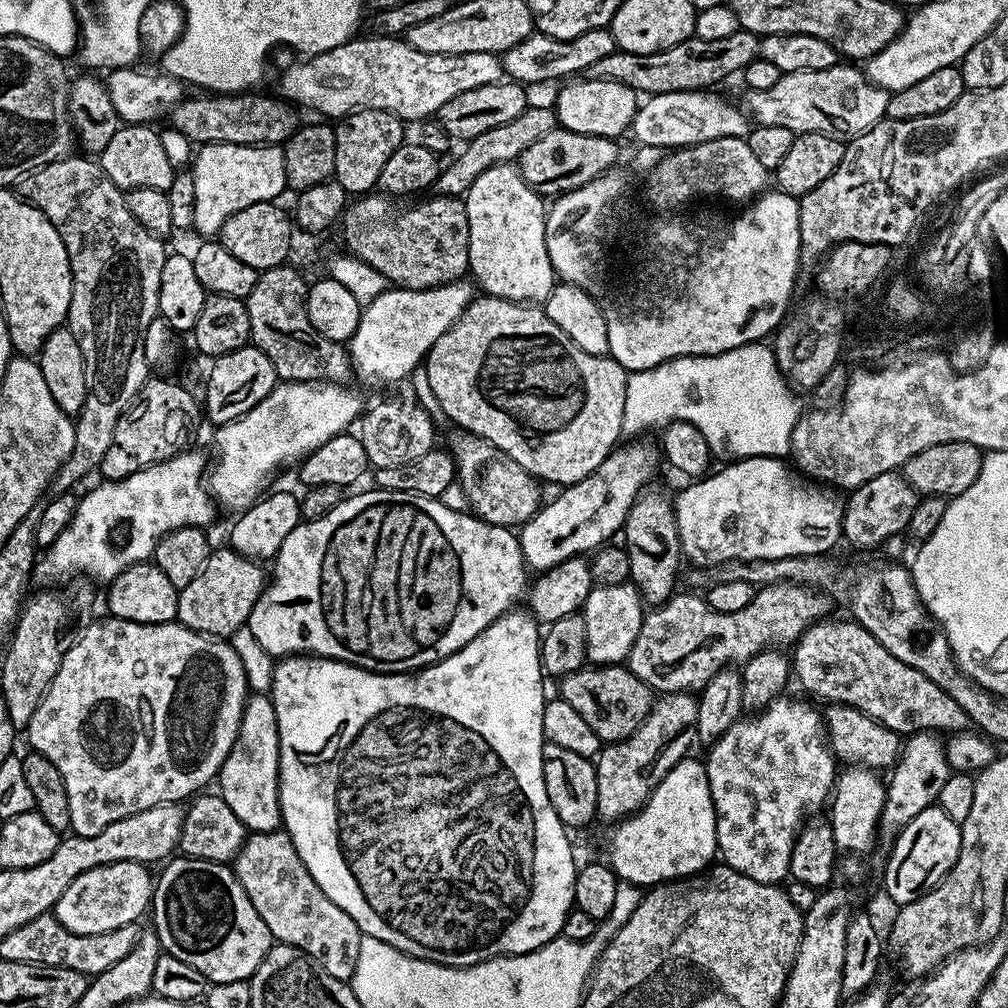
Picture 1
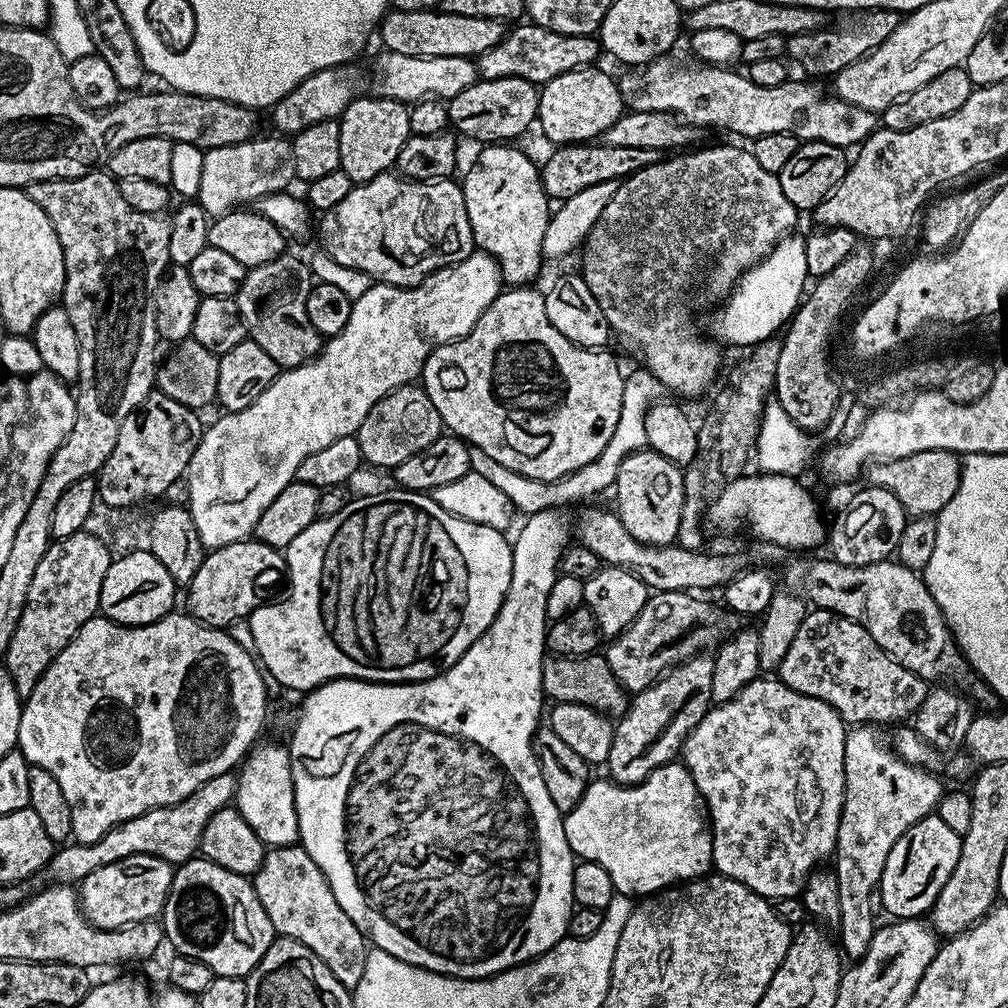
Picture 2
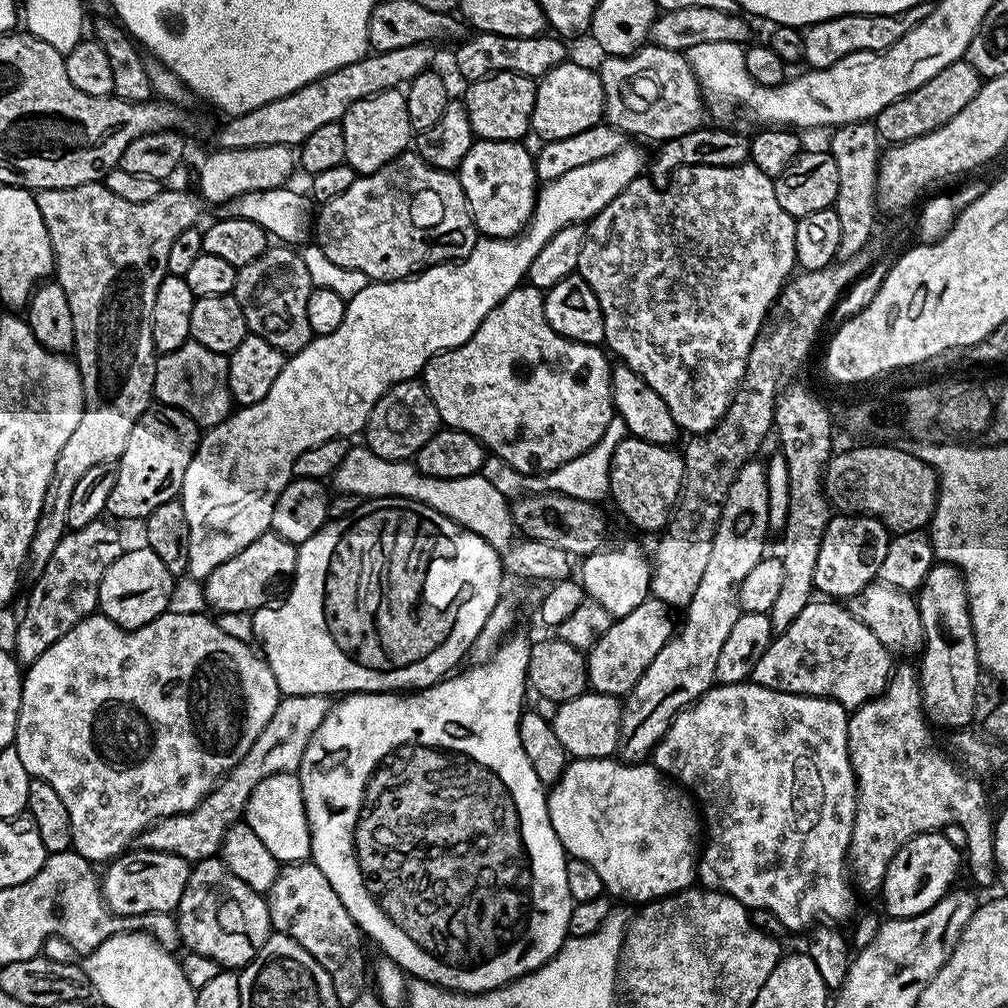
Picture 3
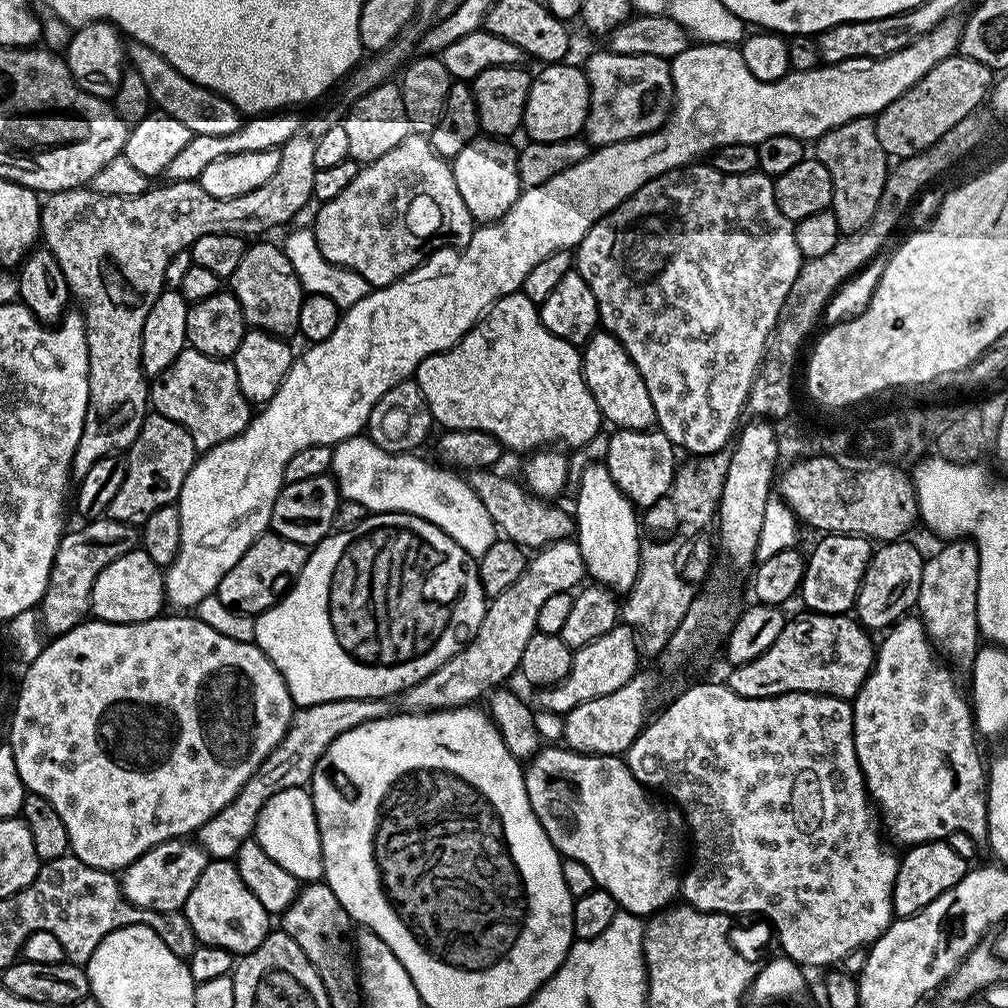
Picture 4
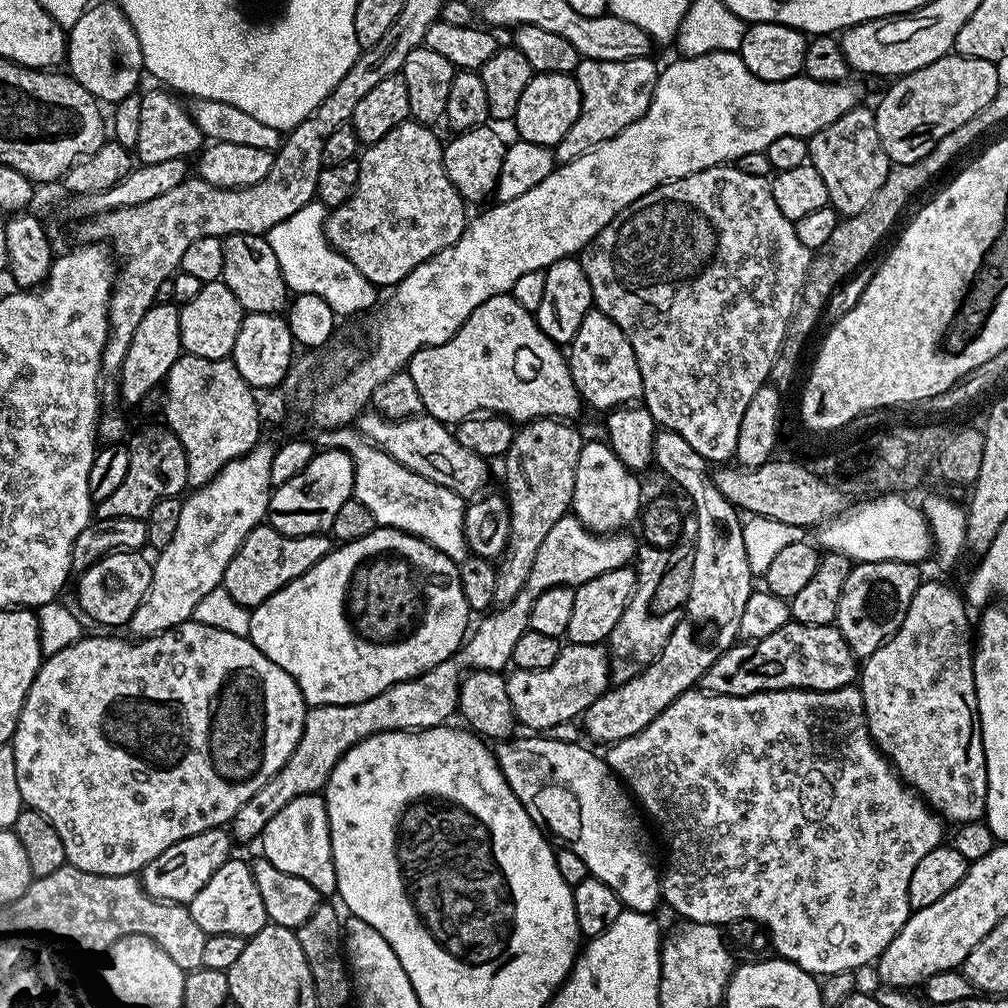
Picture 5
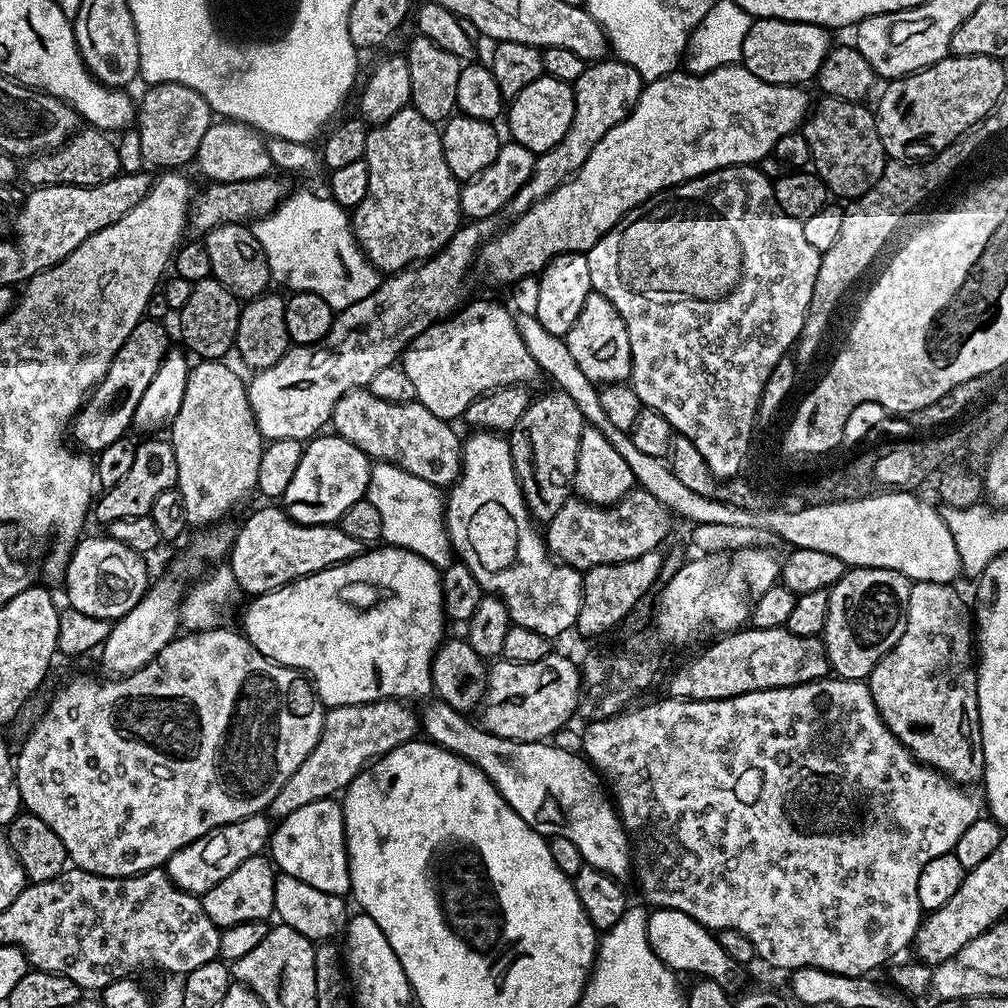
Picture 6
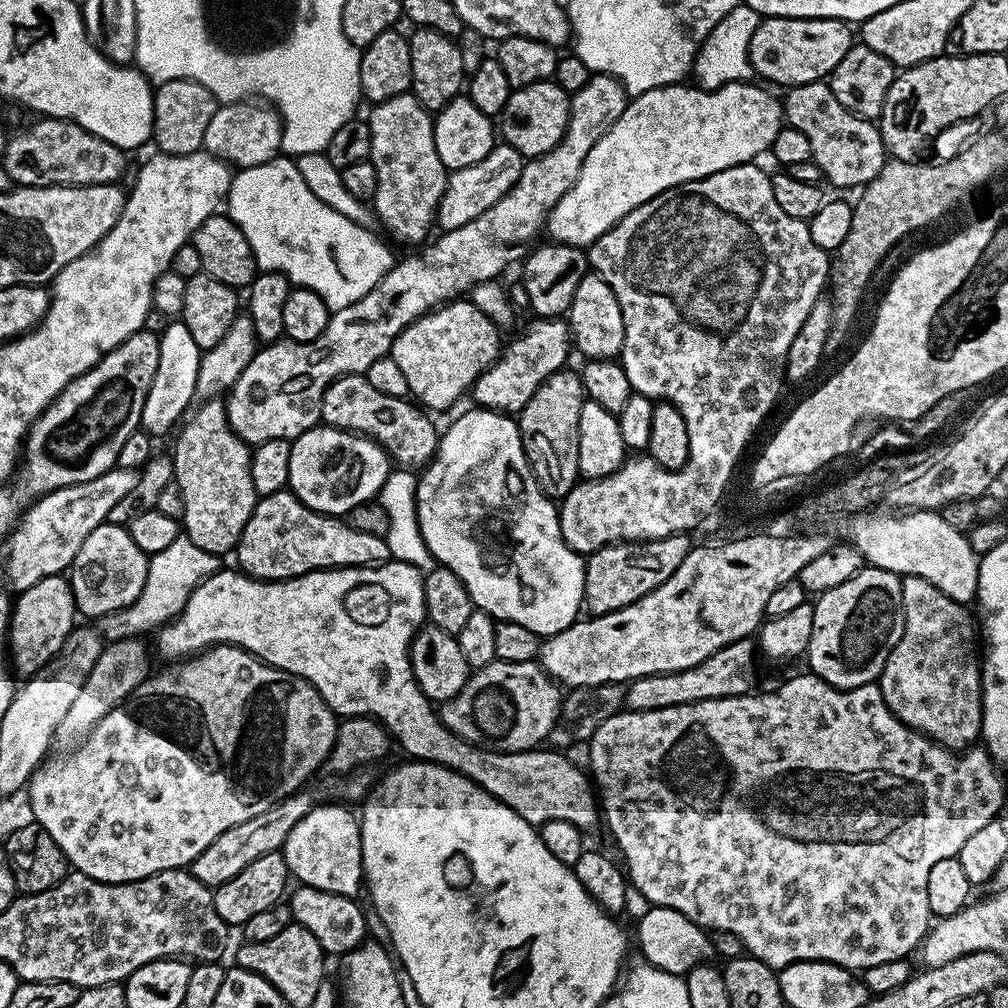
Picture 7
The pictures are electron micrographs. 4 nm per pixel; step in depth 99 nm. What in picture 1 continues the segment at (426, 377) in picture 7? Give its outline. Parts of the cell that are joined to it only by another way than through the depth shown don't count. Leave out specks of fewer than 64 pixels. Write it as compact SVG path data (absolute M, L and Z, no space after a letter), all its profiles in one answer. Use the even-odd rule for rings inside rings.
M477 295L458 319L434 342L432 349L428 351L426 357L426 367L429 374L430 387L434 390L434 395L438 398L441 410L445 417L452 419L456 423L457 429L472 432L475 436L480 436L486 442L490 442L498 450L502 450L522 470L526 470L531 476L536 477L541 482L556 484L555 486L567 486L577 484L582 478L589 476L596 467L604 461L608 455L617 447L621 439L621 428L623 426L623 403L626 402L627 380L629 373L624 371L622 365L617 360L608 356L595 356L586 354L586 350L578 350L570 338L558 326L554 326L552 319L544 312L543 307L531 304L515 304L512 300L503 300L493 296Z

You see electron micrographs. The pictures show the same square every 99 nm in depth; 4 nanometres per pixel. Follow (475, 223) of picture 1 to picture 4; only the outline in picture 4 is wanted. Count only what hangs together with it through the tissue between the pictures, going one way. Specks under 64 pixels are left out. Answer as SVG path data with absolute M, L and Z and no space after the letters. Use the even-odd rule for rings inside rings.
M477 138L472 140L459 154L451 157L454 182L458 182L458 194L466 202L473 221L491 222L501 220L514 206L522 191L520 175L516 165L517 149L500 138Z

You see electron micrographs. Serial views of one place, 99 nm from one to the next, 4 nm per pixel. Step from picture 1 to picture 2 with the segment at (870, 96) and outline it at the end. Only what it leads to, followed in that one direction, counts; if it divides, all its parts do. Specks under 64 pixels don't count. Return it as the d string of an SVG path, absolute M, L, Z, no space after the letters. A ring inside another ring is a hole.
M661 58L659 60L652 61L651 64L633 67L631 70L625 71L628 73L626 73L624 77L619 77L618 83L620 85L620 93L624 99L625 109L633 112L671 112L672 115L680 117L681 120L689 124L694 124L697 126L705 126L704 124L710 124L714 128L725 128L726 131L733 132L733 134L736 136L748 136L747 138L755 138L757 136L761 136L762 134L782 134L785 132L786 134L794 134L802 142L806 140L825 140L826 142L830 142L834 146L838 146L839 148L845 150L851 149L851 144L856 146L867 140L878 127L877 113L868 112L862 106L854 106L850 102L841 100L840 97L835 94L823 96L823 94L820 93L814 85L812 85L815 83L805 82L803 79L800 79L800 81L792 78L783 84L779 84L778 86L770 86L767 88L766 86L758 86L754 82L750 82L747 78L747 75L745 75L743 71L731 72L733 69L728 66L697 66L695 63L692 63L693 65L679 64L678 61L672 59L673 58Z

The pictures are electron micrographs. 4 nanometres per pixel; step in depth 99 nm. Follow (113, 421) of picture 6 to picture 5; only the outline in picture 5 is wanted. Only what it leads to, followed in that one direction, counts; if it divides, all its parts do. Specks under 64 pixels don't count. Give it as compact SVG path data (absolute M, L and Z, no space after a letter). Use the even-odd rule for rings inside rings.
M157 302L145 314L142 322L138 322L138 330L134 330L134 338L130 338L130 350L126 350L126 362L122 364L118 377L119 399L128 404L146 399L167 380L170 366L174 366L180 355L180 309L175 303Z

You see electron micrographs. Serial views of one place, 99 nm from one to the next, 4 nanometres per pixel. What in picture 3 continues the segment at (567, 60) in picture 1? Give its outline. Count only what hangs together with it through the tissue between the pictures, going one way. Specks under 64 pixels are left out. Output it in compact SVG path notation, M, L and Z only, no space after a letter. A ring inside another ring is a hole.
M489 32L472 34L456 52L456 68L464 82L480 80L483 76L491 76L493 72L517 72L523 76L539 78L569 59L564 44L565 41L555 34L530 38L510 38Z

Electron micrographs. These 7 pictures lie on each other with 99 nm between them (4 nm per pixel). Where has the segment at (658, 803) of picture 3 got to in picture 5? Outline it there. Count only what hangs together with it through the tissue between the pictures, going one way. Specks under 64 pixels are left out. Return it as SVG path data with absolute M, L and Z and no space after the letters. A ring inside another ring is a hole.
M542 734L516 739L499 741L494 751L510 790L514 790L526 814L540 829L556 835L561 845L574 850L586 862L589 873L618 894L627 911L655 913L662 904L661 873L644 841L645 821L607 759L595 756L580 742L552 741Z

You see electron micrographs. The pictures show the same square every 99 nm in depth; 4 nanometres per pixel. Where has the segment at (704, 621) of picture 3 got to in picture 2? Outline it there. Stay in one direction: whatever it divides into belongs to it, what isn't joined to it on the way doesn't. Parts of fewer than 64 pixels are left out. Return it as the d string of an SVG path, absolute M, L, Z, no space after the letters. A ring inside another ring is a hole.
M701 654L668 669L652 687L635 693L631 697L628 709L615 721L612 729L610 754L606 761L607 775L618 784L637 784L663 764L673 763L681 755L690 730L694 730L694 726L702 722L713 703L710 682L714 682L714 659L711 655Z

